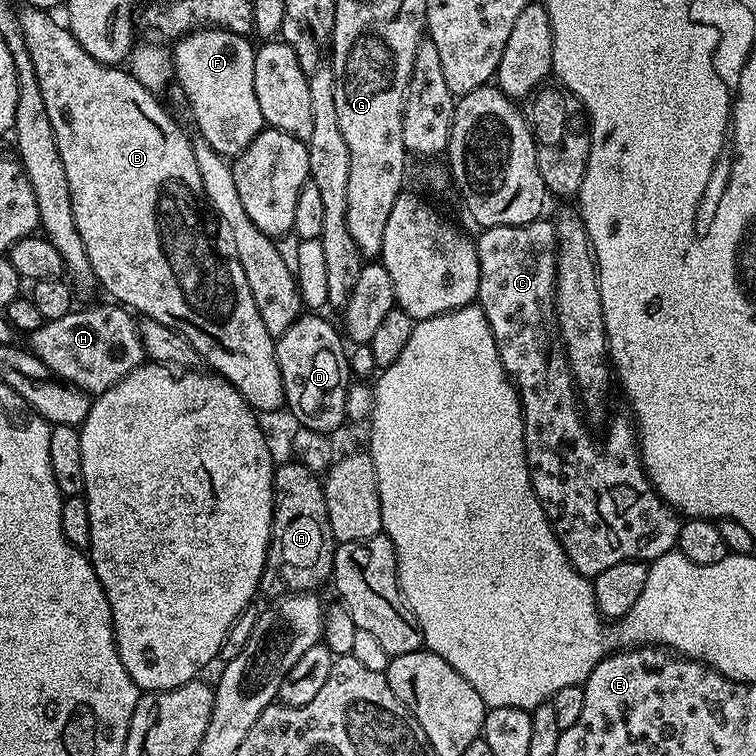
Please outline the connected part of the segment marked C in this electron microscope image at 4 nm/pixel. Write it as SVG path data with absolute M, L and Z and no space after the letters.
M541 218L522 226L485 228L479 234L481 236L476 236L474 240L480 267L476 300L478 307L484 311L490 322L490 330L498 346L500 361L520 399L520 414L524 418L524 449L528 459L528 479L535 503L539 511L540 508L544 511L543 519L555 543L557 540L561 550L568 555L567 563L581 577L593 578L602 570L607 570L620 562L627 560L651 562L662 554L673 551L677 547L682 520L677 509L660 499L656 488L644 472L633 421L627 415L624 415L625 417L613 415L606 424L608 433L604 436L604 445L595 444L591 434L588 433L589 425L577 408L576 385L572 382L568 361L559 351L552 352L548 324L550 328L549 317L554 312L556 291L555 223L551 219Z

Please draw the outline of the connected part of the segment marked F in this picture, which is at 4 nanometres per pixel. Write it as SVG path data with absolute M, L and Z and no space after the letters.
M202 28L181 36L171 51L174 80L188 99L193 122L200 124L199 139L225 158L242 155L266 126L258 98L254 98L256 48L252 42L223 28Z

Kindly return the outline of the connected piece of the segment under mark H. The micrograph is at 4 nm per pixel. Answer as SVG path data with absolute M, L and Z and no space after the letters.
M107 303L96 304L93 308L77 307L62 318L44 321L42 326L38 326L38 330L27 333L26 336L27 347L50 369L52 375L57 376L60 380L65 380L67 384L81 388L92 398L101 396L106 390L110 390L110 386L114 386L119 380L126 378L146 360L144 347L140 341L137 317L119 303Z

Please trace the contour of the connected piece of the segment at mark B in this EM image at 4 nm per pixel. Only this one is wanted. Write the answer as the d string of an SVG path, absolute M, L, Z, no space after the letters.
M42 8L19 9L20 25L26 38L26 50L30 50L30 59L34 62L34 74L38 74L38 86L42 89L42 98L46 102L46 114L50 114L50 126L54 126L54 138L58 142L58 154L62 154L62 166L66 166L66 182L70 182L70 198L74 206L74 222L78 226L78 234L82 234L82 242L86 245L86 256L90 258L92 275L97 285L101 284L109 292L113 301L127 306L133 313L141 317L162 322L162 326L170 326L180 332L198 350L201 361L215 375L229 380L246 398L248 405L257 413L276 412L285 407L282 374L278 370L276 357L276 340L266 330L262 322L262 314L258 314L258 306L254 306L254 294L250 294L250 282L246 282L246 274L242 274L242 266L234 258L223 260L216 249L216 240L212 235L216 228L208 221L209 209L206 207L202 174L198 174L198 158L194 158L193 141L176 125L176 120L159 104L157 97L142 86L132 76L131 71L120 66L100 64L74 38L72 31L63 23L55 20L55 15Z

